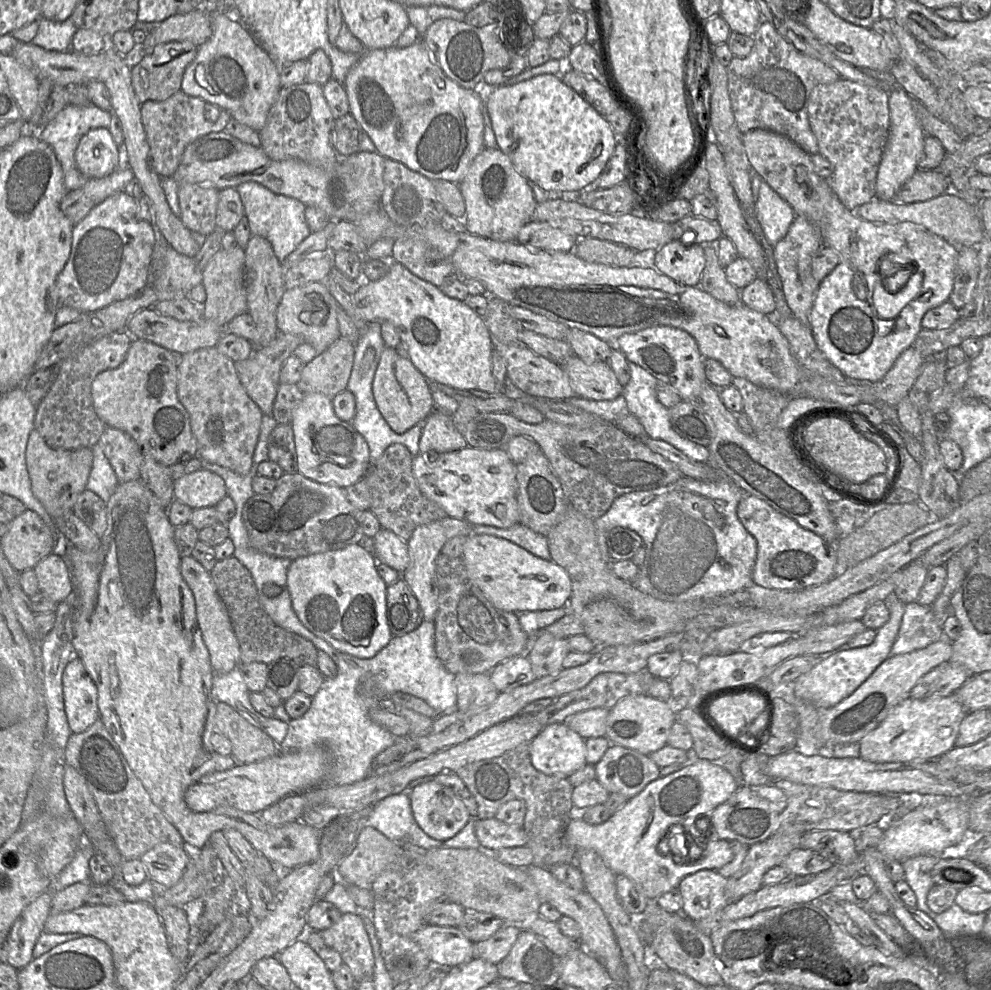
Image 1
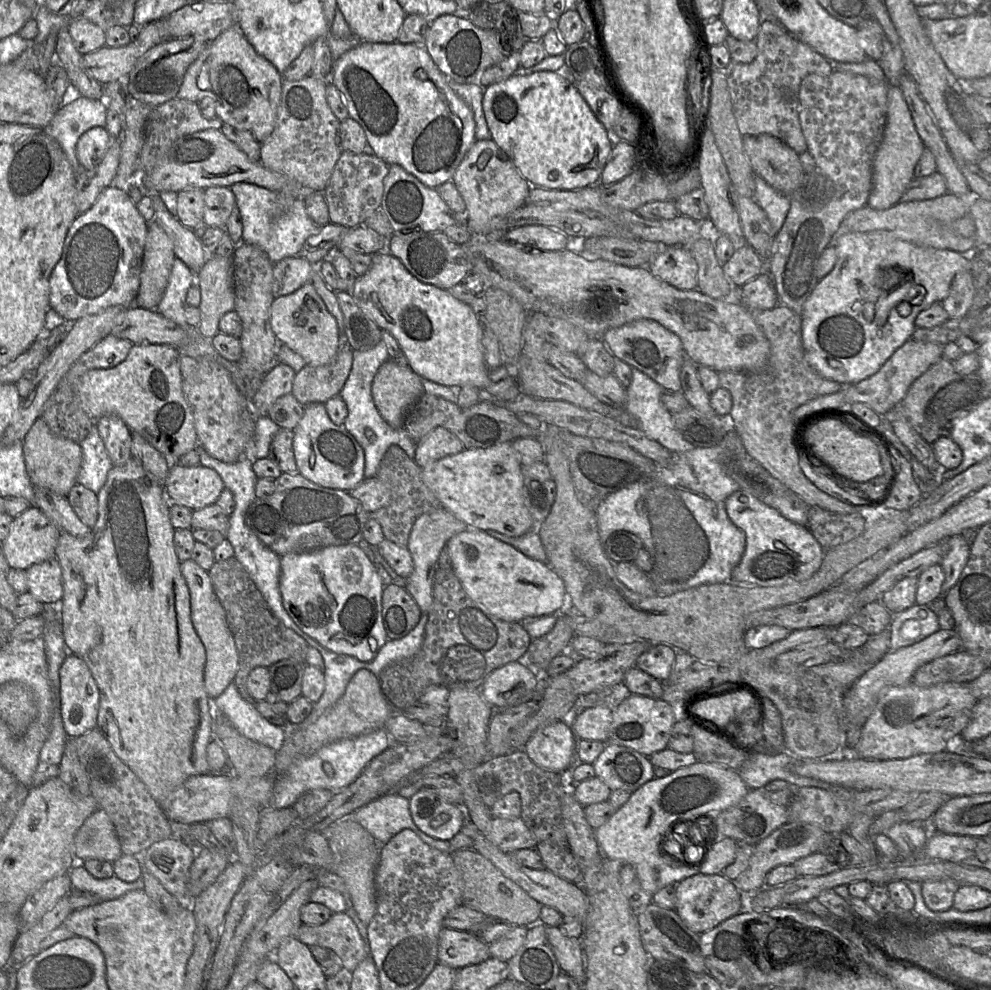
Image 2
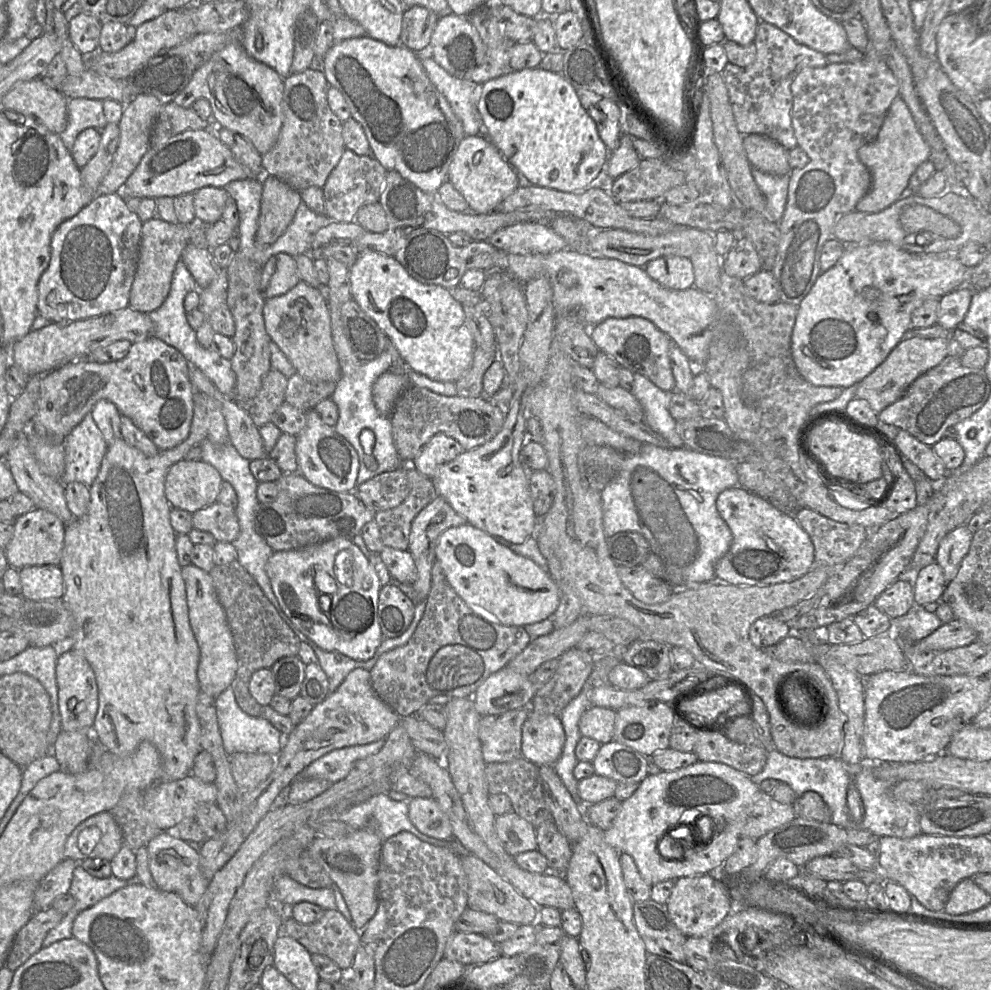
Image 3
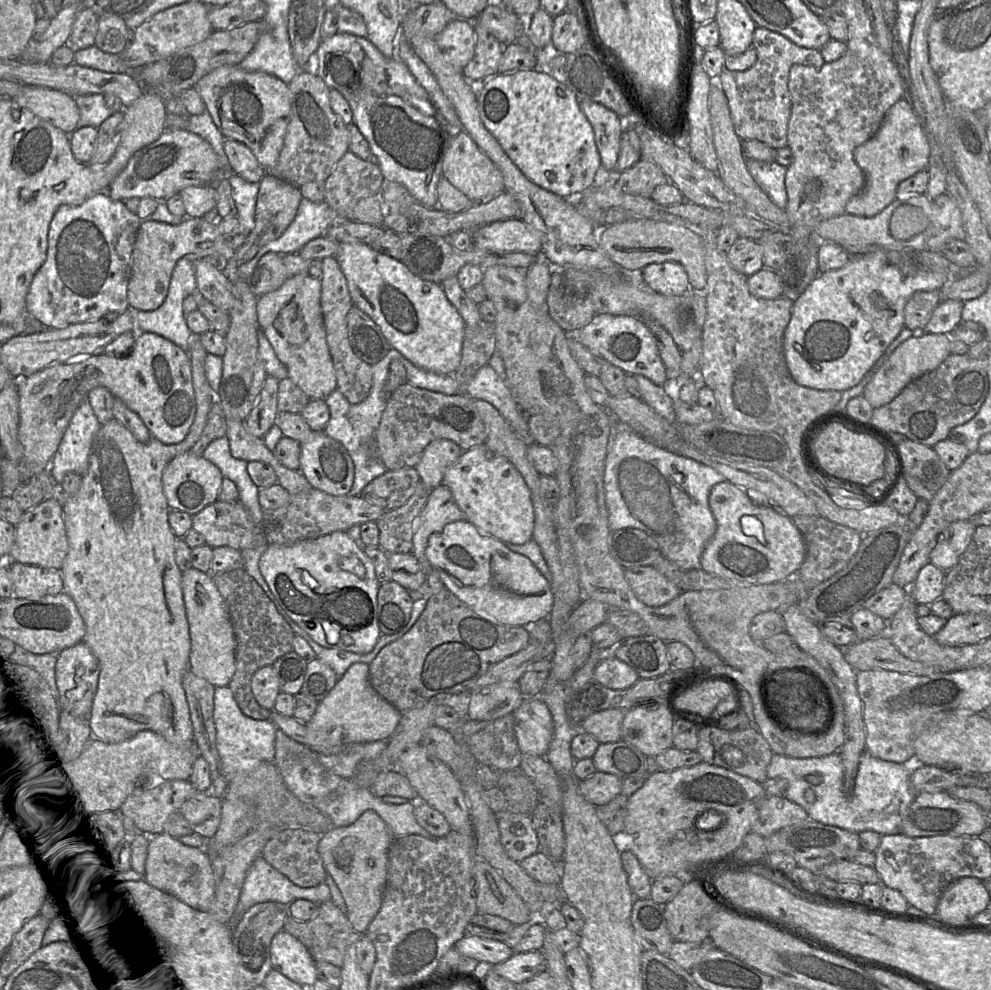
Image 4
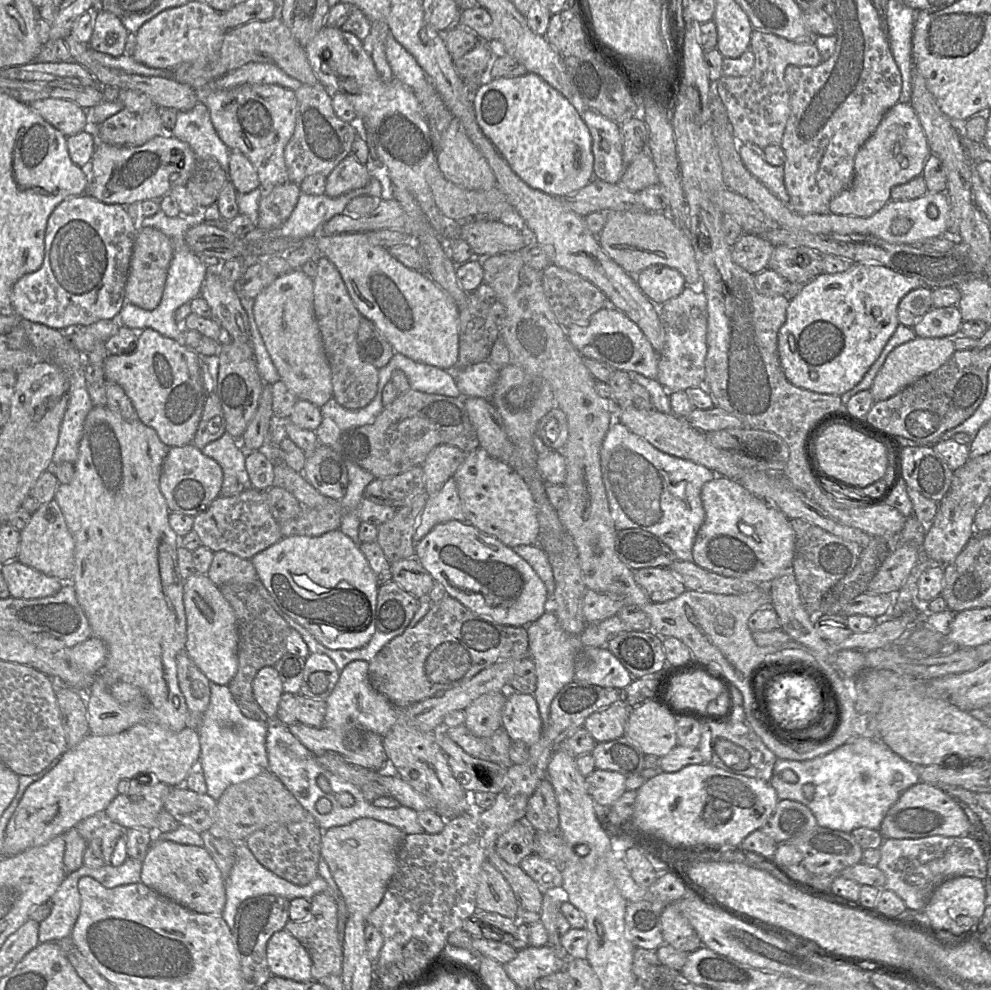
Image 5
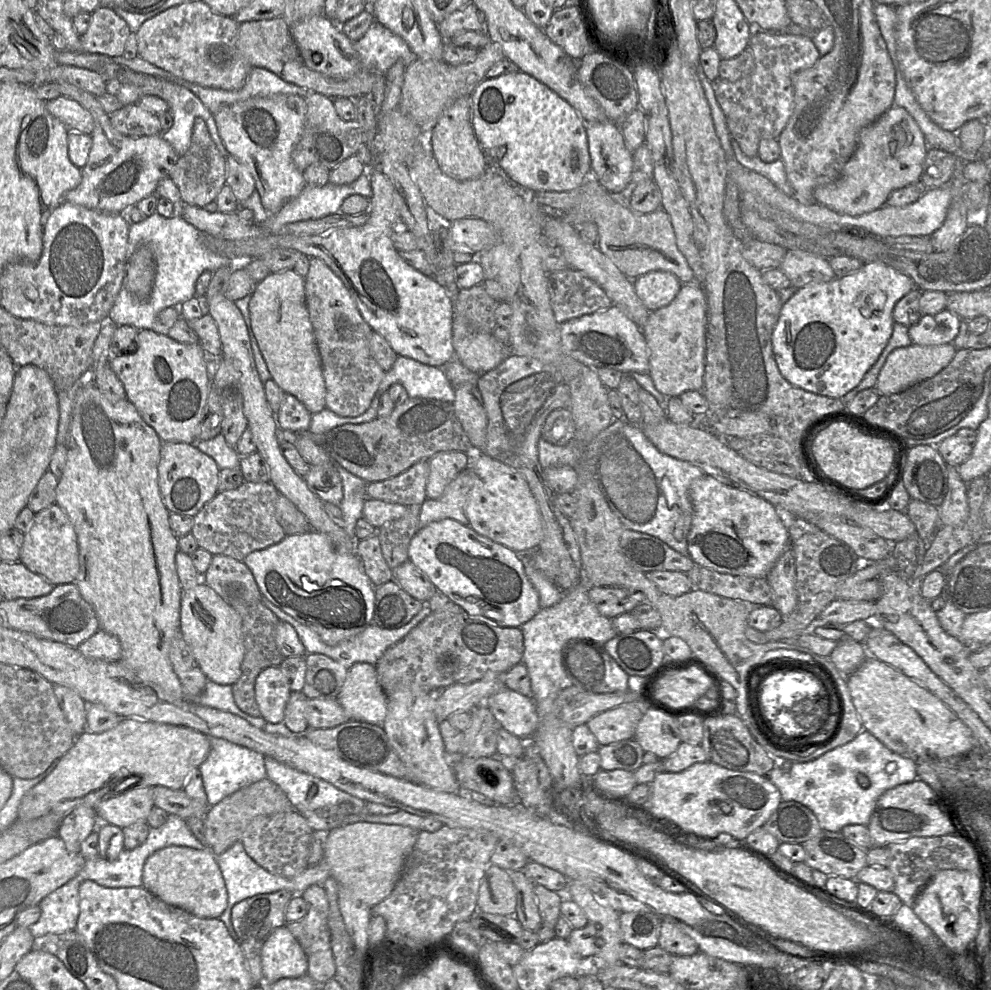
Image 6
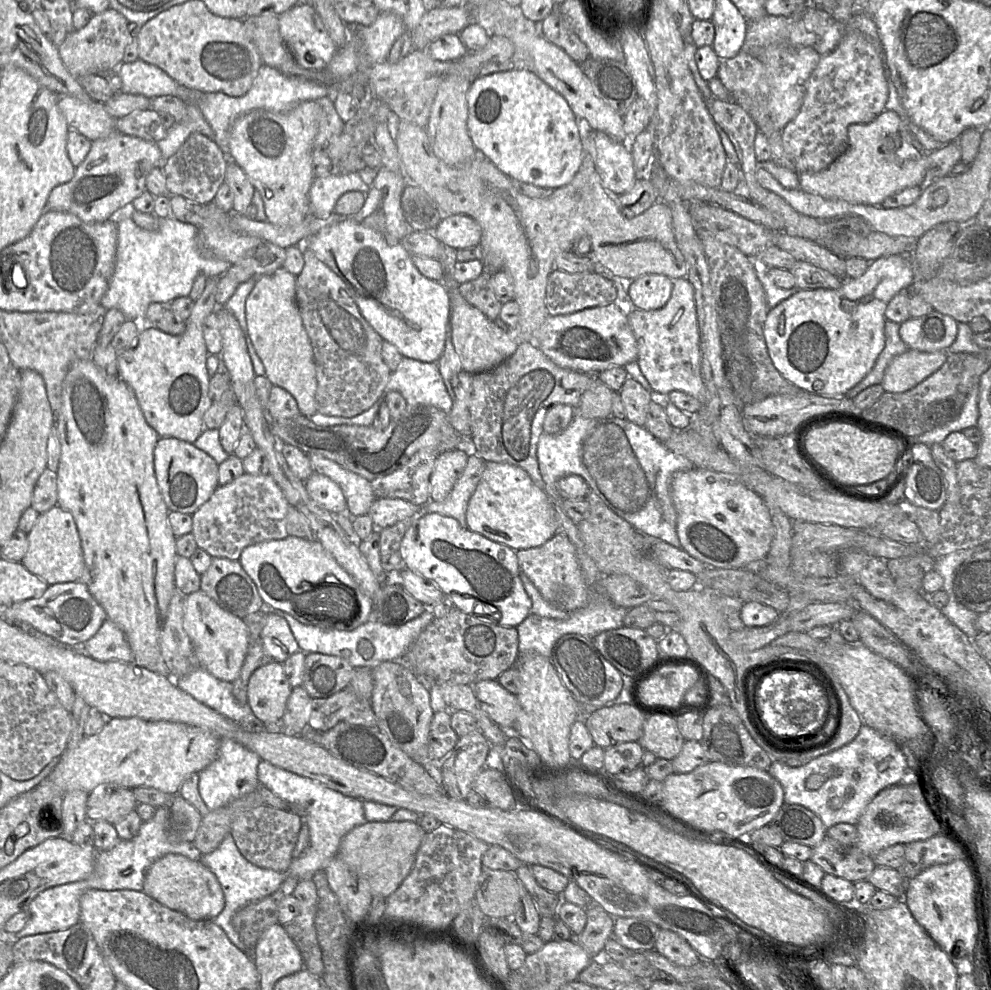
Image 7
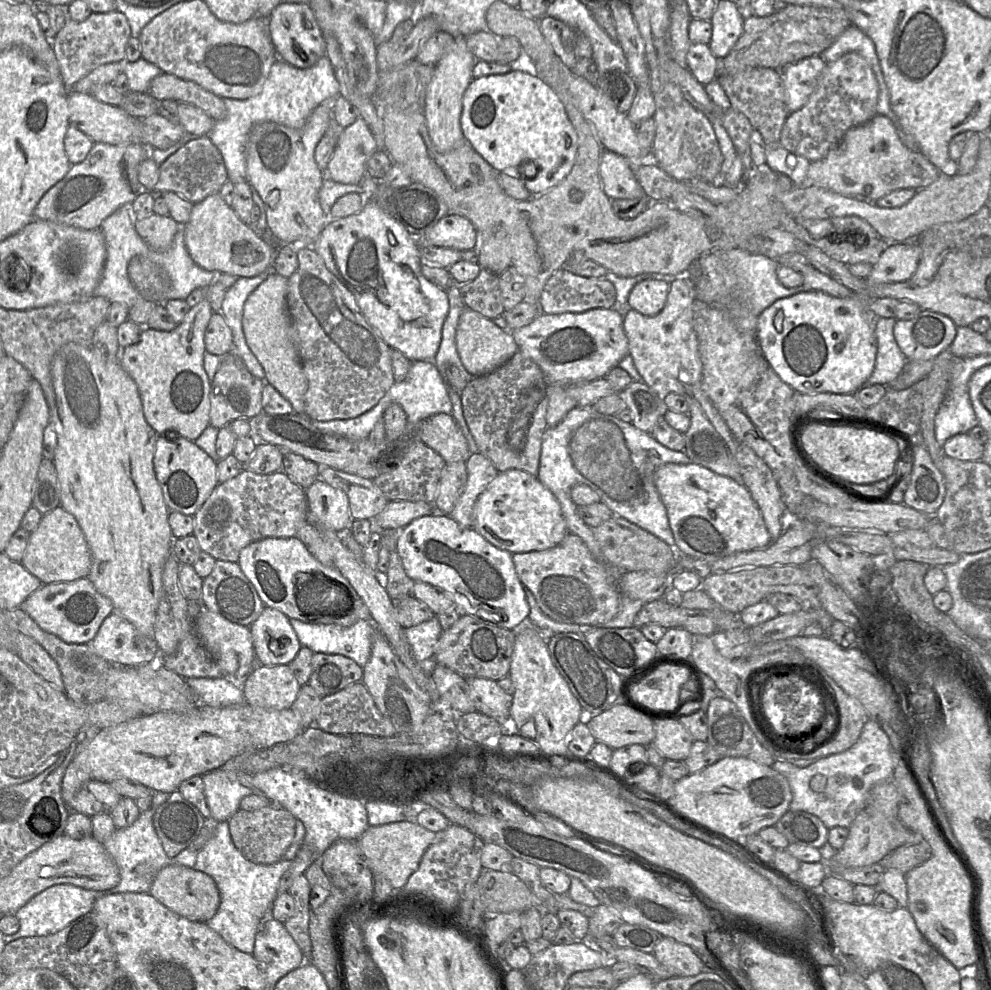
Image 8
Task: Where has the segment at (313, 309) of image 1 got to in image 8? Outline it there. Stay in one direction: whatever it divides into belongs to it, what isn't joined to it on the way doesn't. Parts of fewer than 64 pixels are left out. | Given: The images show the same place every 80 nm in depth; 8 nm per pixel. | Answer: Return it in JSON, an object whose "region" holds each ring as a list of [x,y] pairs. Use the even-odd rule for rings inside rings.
{"region":[[[272,271],[245,301],[242,328],[246,343],[265,371],[264,381],[271,384],[293,406],[294,412],[305,414],[304,396],[307,378],[296,347],[291,339],[291,318],[287,307],[288,278]]]}

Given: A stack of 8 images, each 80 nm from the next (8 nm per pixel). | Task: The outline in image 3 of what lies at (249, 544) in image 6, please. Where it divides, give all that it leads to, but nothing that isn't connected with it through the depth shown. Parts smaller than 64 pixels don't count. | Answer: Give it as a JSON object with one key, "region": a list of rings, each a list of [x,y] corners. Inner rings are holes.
{"region":[[[215,502],[192,514],[193,528],[209,532],[216,542],[231,543],[239,534],[239,523],[234,508]]]}

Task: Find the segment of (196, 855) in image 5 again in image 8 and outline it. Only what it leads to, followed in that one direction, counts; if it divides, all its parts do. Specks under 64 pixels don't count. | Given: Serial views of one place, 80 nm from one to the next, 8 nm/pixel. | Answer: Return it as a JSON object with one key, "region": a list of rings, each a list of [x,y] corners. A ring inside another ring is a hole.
{"region":[[[169,865],[161,869],[149,894],[173,912],[195,922],[210,920],[220,906],[220,893],[213,878],[204,872],[181,865]]]}

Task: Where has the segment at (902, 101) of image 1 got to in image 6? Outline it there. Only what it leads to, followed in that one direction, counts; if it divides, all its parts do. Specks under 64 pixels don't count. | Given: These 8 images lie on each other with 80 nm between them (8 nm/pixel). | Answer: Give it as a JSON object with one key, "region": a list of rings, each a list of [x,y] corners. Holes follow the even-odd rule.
{"region":[[[893,105],[859,132],[856,150],[845,164],[841,175],[835,181],[816,188],[814,200],[842,214],[858,216],[874,211],[886,203],[894,190],[920,180],[928,150],[925,137],[915,119],[905,108]]]}

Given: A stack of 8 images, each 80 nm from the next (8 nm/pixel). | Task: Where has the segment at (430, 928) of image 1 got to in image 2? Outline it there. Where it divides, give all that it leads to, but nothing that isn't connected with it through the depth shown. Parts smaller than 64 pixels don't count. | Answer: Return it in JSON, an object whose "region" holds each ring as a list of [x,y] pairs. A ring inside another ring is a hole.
{"region":[[[442,928],[438,939],[438,963],[461,969],[479,964],[488,958],[488,944],[474,933]]]}

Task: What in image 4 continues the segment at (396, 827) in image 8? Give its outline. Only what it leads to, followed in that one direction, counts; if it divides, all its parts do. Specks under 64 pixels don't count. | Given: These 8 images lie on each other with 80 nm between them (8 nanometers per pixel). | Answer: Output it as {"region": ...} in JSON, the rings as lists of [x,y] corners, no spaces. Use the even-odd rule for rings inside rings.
{"region":[[[372,810],[364,812],[349,826],[332,827],[321,834],[318,852],[324,868],[344,898],[352,928],[360,934],[366,932],[381,908],[387,881],[388,851],[394,838],[387,824]]]}

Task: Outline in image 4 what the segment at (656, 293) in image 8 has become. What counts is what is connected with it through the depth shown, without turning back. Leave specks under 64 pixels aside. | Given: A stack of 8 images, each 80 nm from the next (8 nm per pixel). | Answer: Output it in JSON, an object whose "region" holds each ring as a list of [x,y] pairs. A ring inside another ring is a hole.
{"region":[[[673,261],[647,265],[642,270],[642,278],[651,289],[666,296],[682,296],[690,289],[686,270]]]}

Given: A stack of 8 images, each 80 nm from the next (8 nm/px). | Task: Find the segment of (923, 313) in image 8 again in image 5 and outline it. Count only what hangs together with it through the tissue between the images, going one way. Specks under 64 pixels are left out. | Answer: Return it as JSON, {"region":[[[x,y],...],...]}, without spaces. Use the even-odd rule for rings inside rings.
{"region":[[[957,305],[931,308],[914,326],[917,337],[950,337],[959,335],[963,322]]]}

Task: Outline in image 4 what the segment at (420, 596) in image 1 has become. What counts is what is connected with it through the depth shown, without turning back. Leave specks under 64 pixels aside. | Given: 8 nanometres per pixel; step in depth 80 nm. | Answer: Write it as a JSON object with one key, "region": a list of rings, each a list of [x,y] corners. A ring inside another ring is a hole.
{"region":[[[441,484],[432,490],[416,521],[412,550],[412,554],[417,558],[427,576],[432,570],[426,557],[429,537],[441,531],[449,523],[466,519],[466,515],[458,507],[449,487]]]}

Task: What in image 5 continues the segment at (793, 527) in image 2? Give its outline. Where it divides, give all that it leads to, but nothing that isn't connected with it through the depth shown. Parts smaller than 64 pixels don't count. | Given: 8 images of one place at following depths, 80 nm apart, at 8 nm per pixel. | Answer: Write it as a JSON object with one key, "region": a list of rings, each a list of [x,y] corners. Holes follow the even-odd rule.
{"region":[[[716,476],[703,485],[701,500],[705,520],[692,547],[692,561],[695,564],[723,576],[750,580],[760,585],[767,585],[781,571],[792,566],[796,536],[790,519],[777,506],[755,496],[738,482],[723,476]]]}

